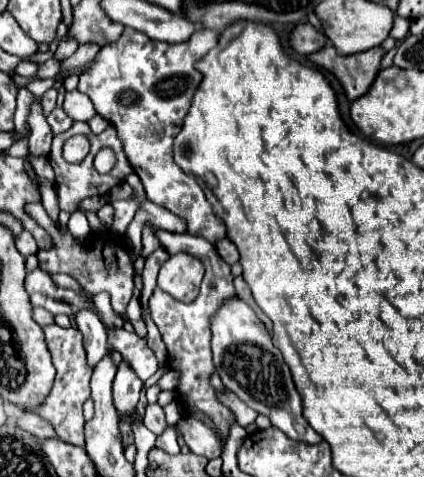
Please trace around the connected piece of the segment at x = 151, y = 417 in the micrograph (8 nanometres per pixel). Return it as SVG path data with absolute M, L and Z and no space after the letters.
M157 403L147 405L147 411L145 411L145 415L143 415L143 423L145 423L145 427L147 427L149 431L153 431L155 435L159 435L159 433L167 427L163 409L161 409Z

